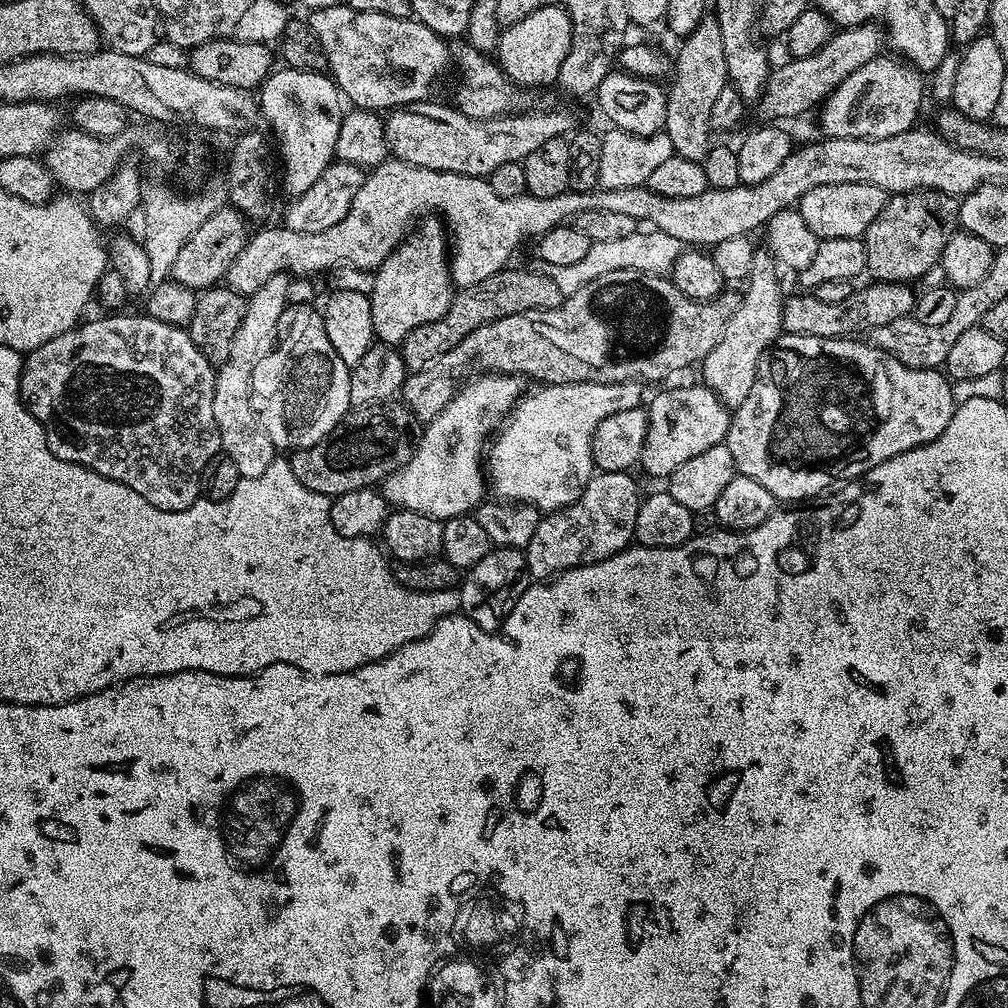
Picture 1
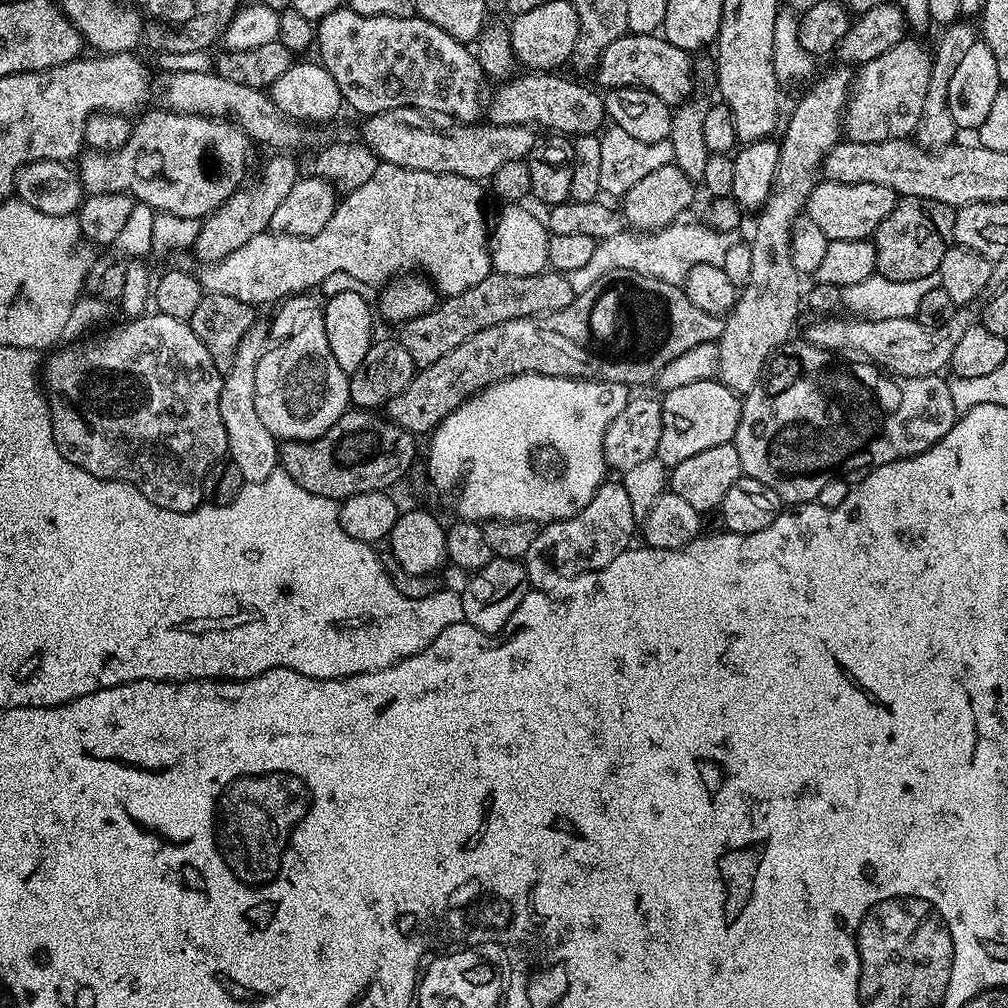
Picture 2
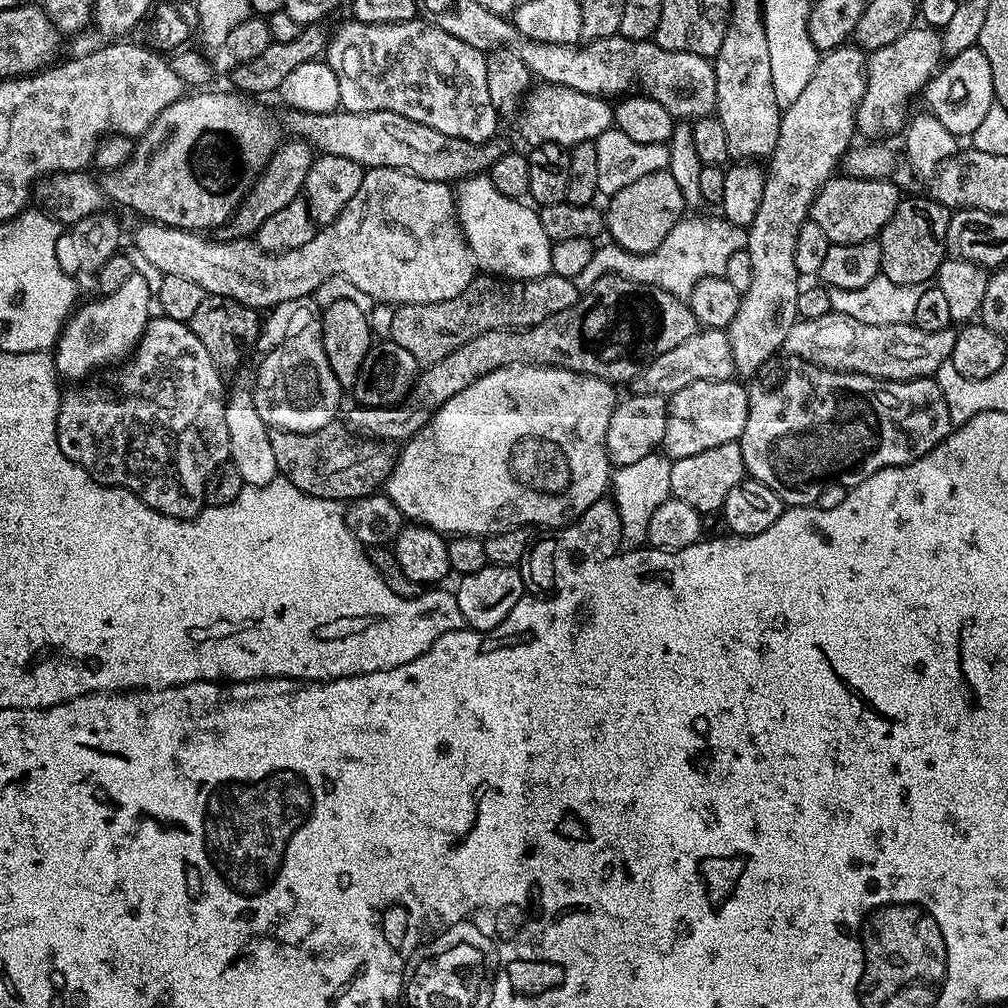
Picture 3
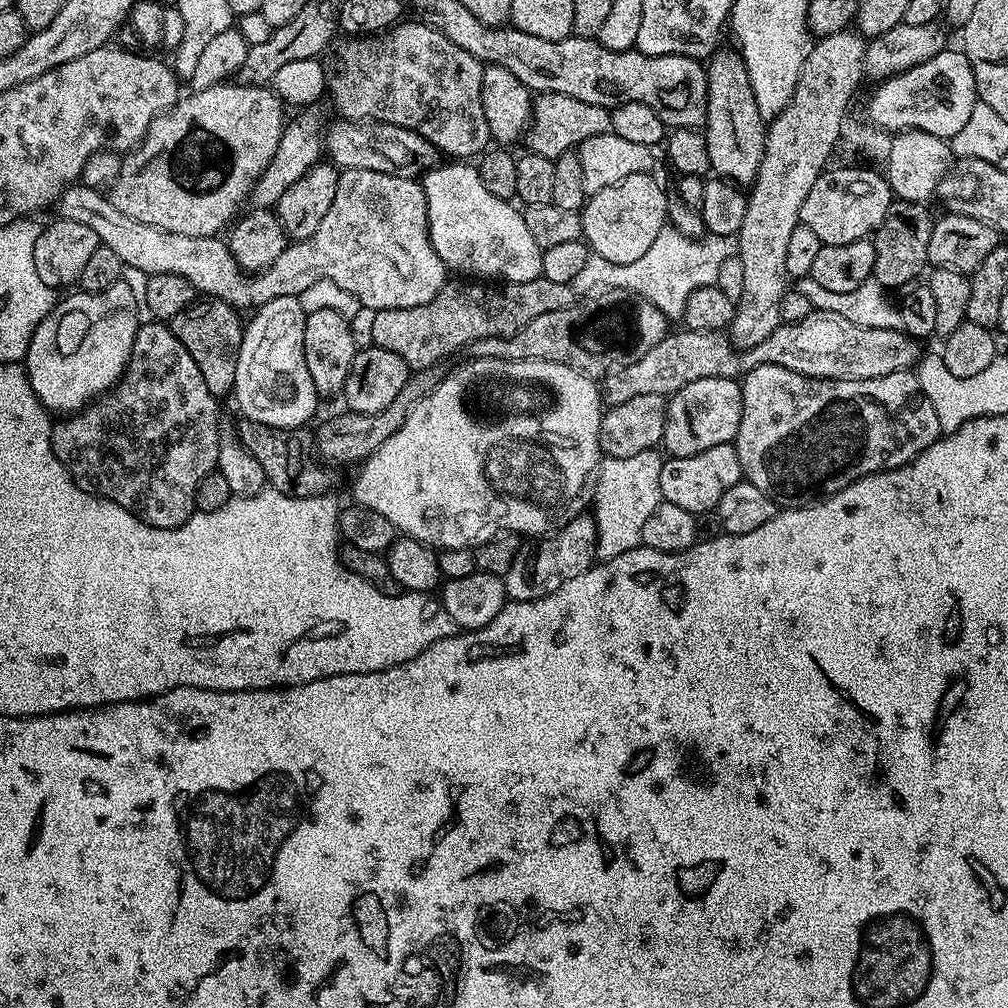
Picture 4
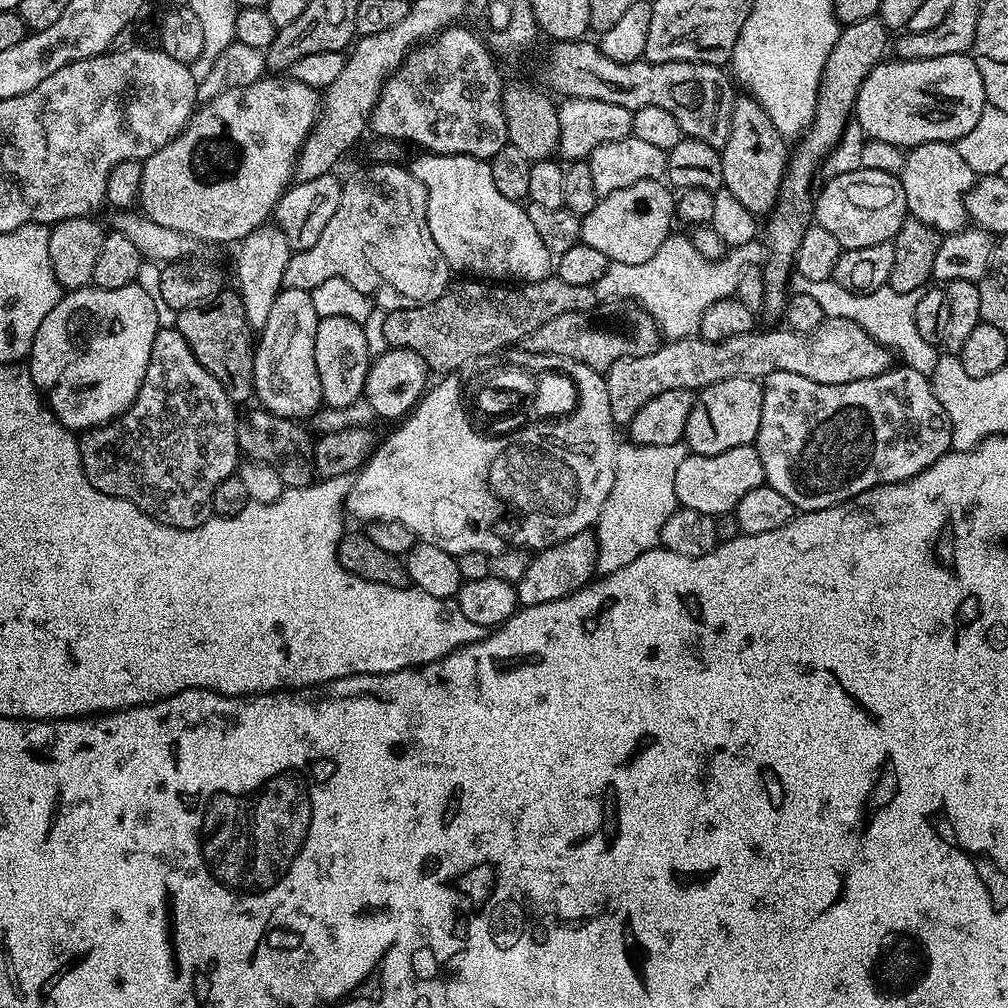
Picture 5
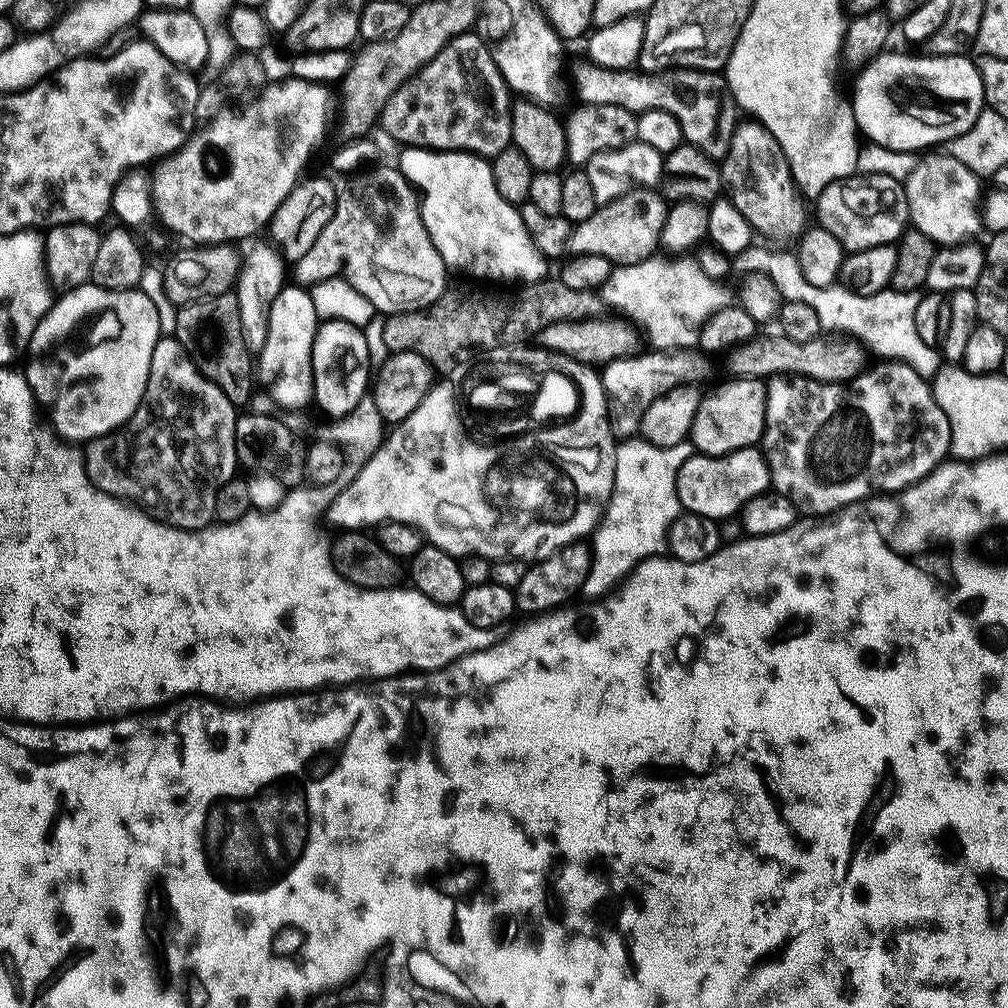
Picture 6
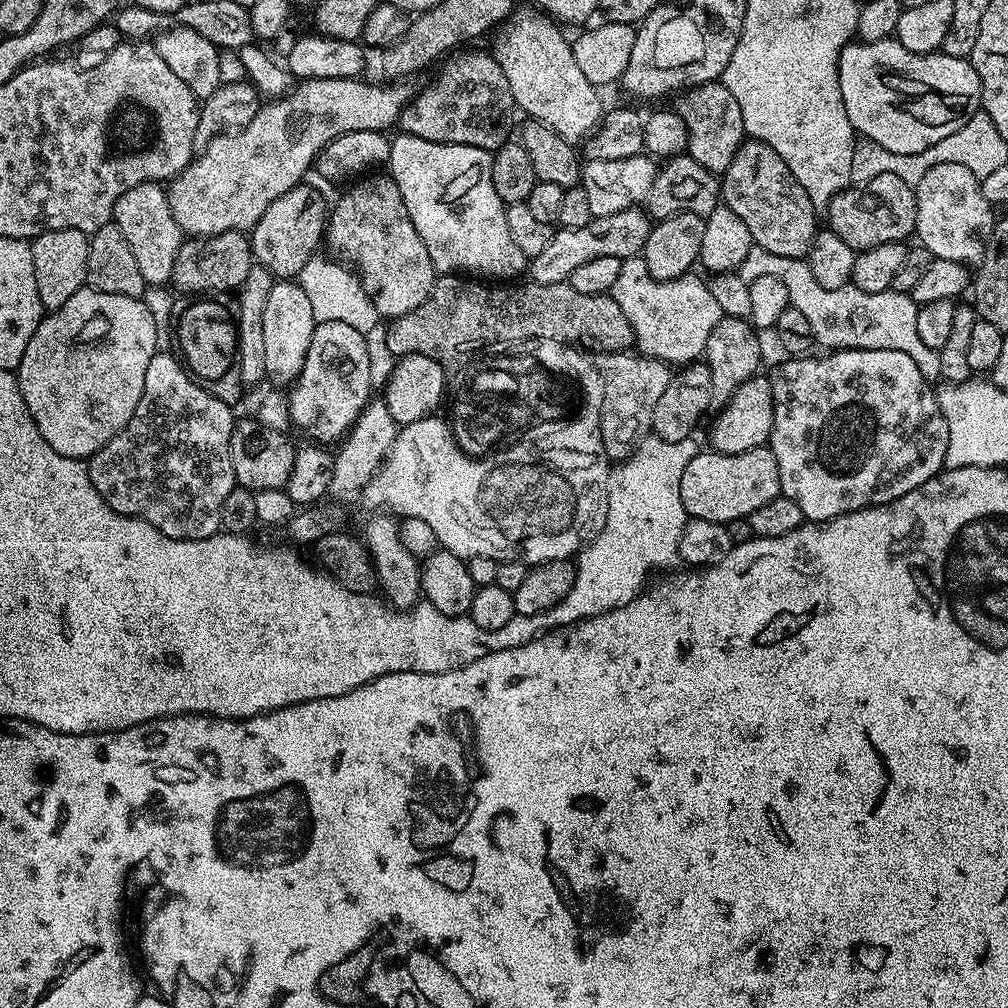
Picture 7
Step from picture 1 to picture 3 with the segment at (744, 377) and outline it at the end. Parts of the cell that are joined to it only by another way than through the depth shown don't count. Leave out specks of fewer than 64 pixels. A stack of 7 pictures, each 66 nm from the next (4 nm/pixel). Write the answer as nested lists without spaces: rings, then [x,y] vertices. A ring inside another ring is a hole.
[[[849,42],[823,53],[817,59],[816,68],[809,74],[808,81],[799,85],[797,92],[800,93],[793,98],[792,105],[783,109],[780,129],[771,145],[772,161],[766,164],[762,203],[758,206],[758,214],[754,214],[754,222],[747,227],[746,251],[750,254],[750,266],[754,266],[754,274],[750,277],[750,290],[741,295],[738,314],[734,314],[734,322],[730,322],[726,329],[732,351],[732,366],[737,377],[755,376],[766,361],[773,359],[783,349],[786,334],[790,334],[790,326],[796,324],[798,294],[802,287],[801,269],[796,262],[796,243],[800,227],[809,219],[812,199],[819,194],[820,187],[832,179],[838,165],[848,155],[849,148],[853,147],[852,136],[857,135],[856,106],[862,102],[865,90],[866,53],[864,49],[856,47],[855,43]]]

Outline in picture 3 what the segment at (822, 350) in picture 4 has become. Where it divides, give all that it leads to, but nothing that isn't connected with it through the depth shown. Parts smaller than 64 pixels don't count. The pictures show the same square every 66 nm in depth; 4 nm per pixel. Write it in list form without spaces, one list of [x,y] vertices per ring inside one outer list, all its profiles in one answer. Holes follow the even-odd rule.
[[[833,310],[822,318],[797,319],[786,334],[783,351],[835,372],[860,372],[875,380],[922,380],[935,377],[937,370],[951,361],[956,334],[952,326],[931,332],[914,323],[866,325]]]

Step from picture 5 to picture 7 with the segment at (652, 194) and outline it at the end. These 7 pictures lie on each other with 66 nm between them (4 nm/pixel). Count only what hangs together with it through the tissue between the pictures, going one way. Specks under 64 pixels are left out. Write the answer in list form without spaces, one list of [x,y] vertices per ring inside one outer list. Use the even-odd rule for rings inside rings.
[[[643,207],[629,208],[613,216],[597,216],[586,226],[577,228],[557,227],[553,231],[550,242],[541,254],[531,257],[528,274],[531,281],[542,284],[567,282],[569,275],[578,270],[583,263],[593,258],[618,257],[628,259],[637,257],[644,248],[646,238],[650,234],[653,221]]]

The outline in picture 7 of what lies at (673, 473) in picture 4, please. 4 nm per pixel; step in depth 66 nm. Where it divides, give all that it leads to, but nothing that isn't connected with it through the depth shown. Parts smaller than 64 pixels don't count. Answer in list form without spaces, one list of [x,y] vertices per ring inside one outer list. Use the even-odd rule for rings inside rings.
[[[771,447],[755,448],[742,454],[726,454],[715,450],[697,451],[694,458],[682,470],[680,479],[680,493],[682,494],[682,506],[691,518],[706,518],[706,522],[718,522],[719,524],[731,525],[732,520],[743,521],[758,506],[766,506],[774,497],[781,495],[780,479],[778,478],[778,462],[774,462],[774,454]]]

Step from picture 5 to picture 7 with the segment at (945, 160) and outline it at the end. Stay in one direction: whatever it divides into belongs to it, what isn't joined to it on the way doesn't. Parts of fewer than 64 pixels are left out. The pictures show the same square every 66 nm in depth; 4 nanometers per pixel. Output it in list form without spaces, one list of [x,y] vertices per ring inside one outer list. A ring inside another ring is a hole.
[[[942,163],[928,170],[914,186],[916,193],[915,237],[938,260],[980,264],[990,230],[996,221],[992,205],[982,196],[980,178],[966,166]]]

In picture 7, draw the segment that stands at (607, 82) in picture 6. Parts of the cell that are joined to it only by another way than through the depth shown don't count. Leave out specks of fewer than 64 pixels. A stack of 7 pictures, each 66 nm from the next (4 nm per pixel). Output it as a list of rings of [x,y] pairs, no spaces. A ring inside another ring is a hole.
[[[722,82],[710,84],[698,84],[694,88],[687,89],[675,97],[674,111],[686,122],[688,131],[687,155],[692,156],[694,162],[706,170],[715,174],[722,174],[734,162],[734,156],[738,154],[741,144],[746,139],[744,123],[742,122],[742,110],[738,110],[738,101],[734,94]]]

